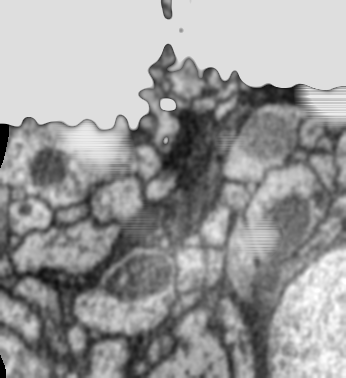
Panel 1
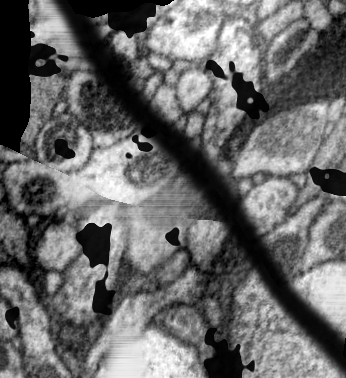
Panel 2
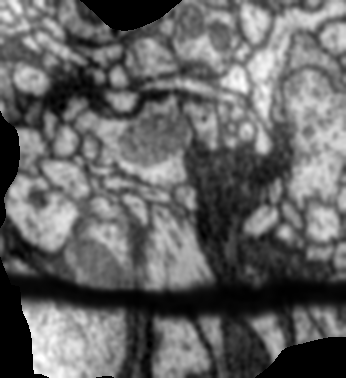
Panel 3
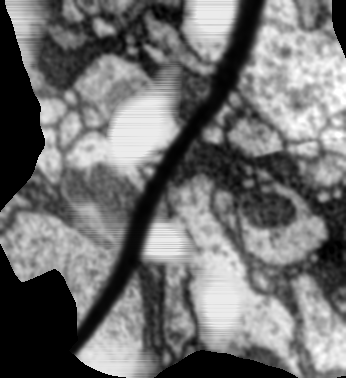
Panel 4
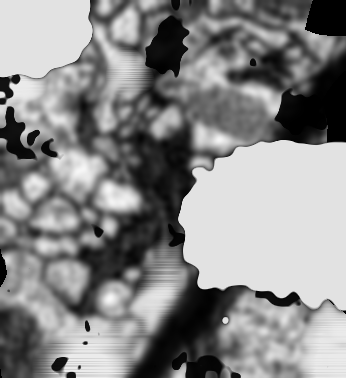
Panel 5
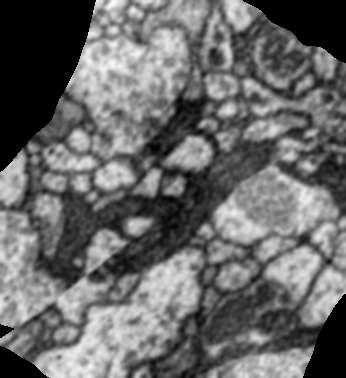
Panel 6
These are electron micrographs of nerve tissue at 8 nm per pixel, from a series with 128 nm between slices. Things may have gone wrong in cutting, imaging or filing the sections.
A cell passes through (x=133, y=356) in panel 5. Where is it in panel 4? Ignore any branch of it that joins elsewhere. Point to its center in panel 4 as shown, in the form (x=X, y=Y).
(x=260, y=280)

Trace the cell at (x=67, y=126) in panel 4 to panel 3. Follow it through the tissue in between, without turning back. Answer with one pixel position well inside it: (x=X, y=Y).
(x=67, y=144)

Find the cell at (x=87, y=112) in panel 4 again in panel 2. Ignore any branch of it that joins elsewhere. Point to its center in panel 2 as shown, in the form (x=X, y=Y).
(x=336, y=106)

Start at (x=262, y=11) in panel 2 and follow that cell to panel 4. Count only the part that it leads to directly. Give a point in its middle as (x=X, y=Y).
(x=160, y=33)

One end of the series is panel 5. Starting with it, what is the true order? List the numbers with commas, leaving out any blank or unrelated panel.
5, 3, 6, 4, 1, 2

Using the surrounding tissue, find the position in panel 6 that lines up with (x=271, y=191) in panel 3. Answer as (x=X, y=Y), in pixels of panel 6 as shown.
(x=153, y=166)

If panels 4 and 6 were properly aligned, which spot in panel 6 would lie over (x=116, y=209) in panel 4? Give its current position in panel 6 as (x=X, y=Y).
(x=255, y=312)

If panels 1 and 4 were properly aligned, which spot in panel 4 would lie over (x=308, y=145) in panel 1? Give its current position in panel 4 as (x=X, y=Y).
(x=77, y=118)

